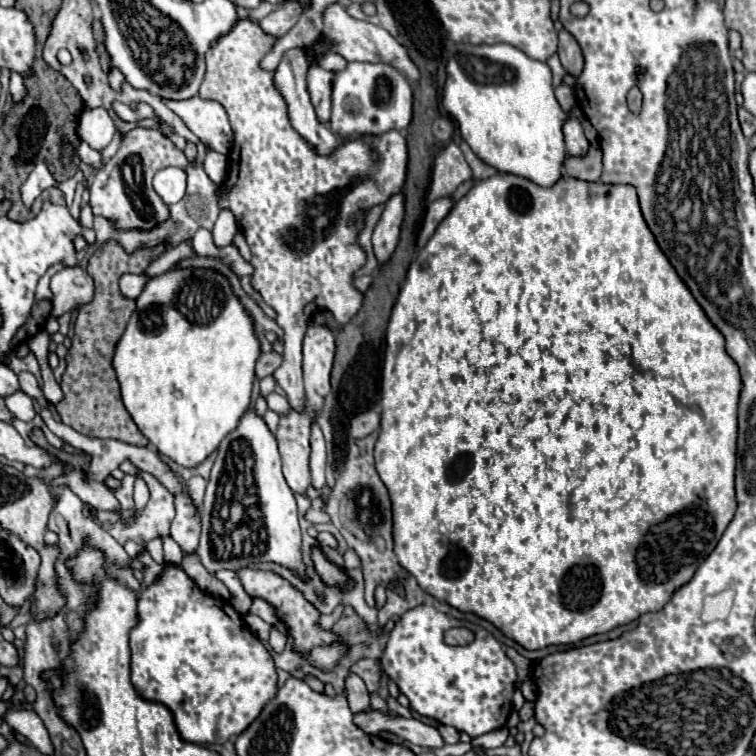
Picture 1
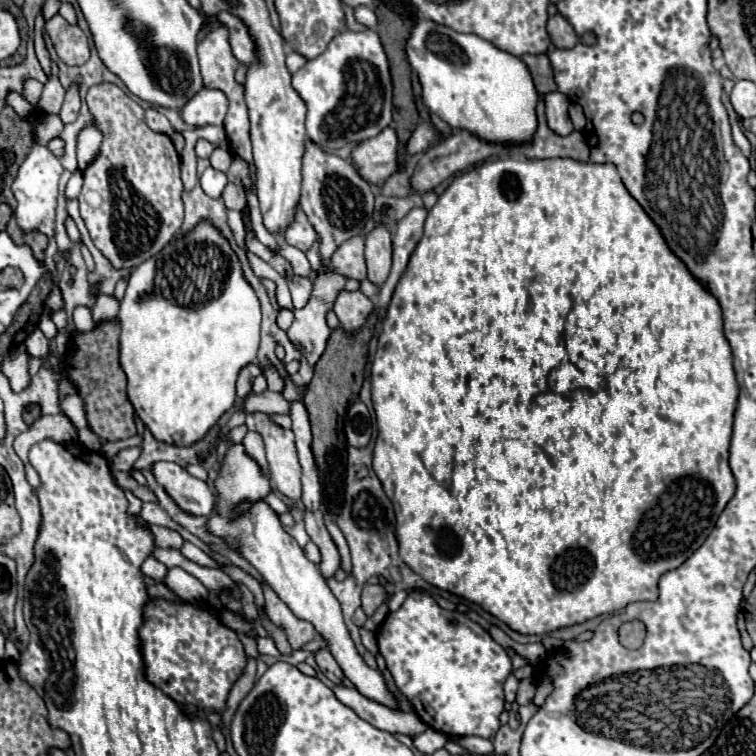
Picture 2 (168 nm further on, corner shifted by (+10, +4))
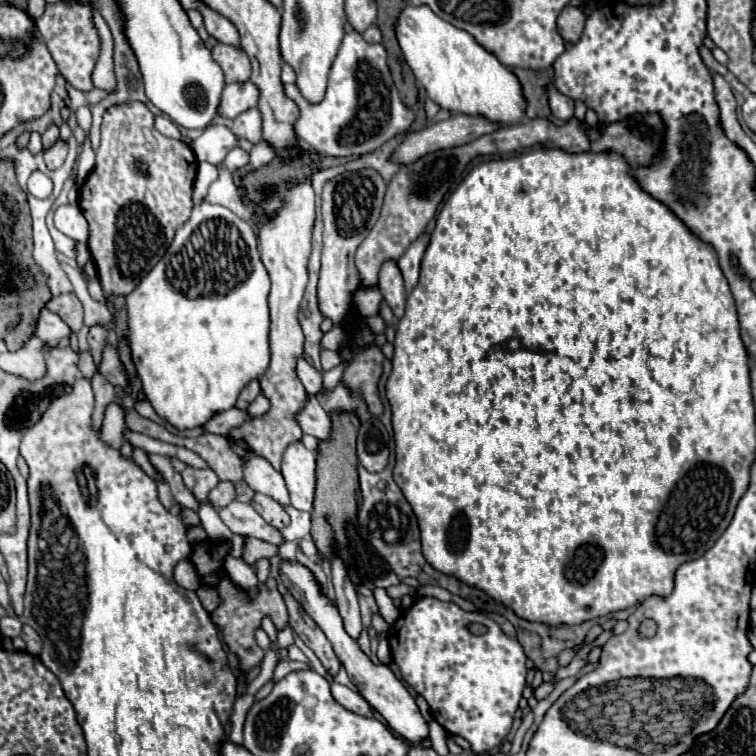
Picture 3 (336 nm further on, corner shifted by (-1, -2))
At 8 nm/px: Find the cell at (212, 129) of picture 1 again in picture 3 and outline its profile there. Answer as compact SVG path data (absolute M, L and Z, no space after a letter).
M229 83L223 91L223 101L219 105L219 115L235 119L239 113L257 107L259 101L259 89L255 83Z

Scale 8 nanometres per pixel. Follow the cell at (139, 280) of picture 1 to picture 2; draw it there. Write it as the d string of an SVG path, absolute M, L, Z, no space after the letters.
M100 295L96 299L94 307L92 307L94 323L102 323L104 319L116 317L118 315L118 307L120 307L120 301L114 295Z

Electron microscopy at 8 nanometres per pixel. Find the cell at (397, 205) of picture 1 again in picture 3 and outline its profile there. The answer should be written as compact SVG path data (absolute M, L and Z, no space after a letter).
M387 261L381 267L379 291L383 299L387 301L387 305L391 307L393 315L401 319L405 311L405 287L403 287L403 277L399 273L399 267L393 261Z

